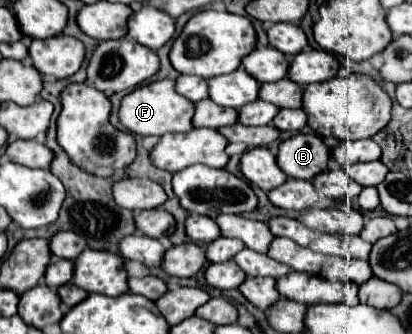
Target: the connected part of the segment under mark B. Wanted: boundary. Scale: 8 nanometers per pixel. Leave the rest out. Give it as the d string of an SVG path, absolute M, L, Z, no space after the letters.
M296 134L280 142L278 156L276 156L276 162L284 170L284 174L290 178L300 178L300 180L312 180L316 174L328 170L328 160L330 160L330 148L316 134Z

